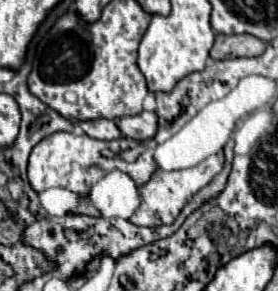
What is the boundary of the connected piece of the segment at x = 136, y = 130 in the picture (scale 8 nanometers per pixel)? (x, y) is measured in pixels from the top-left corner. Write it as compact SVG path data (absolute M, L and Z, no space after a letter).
M142 111L132 117L120 117L116 123L122 135L130 139L150 139L156 135L158 129L158 119L152 111Z

